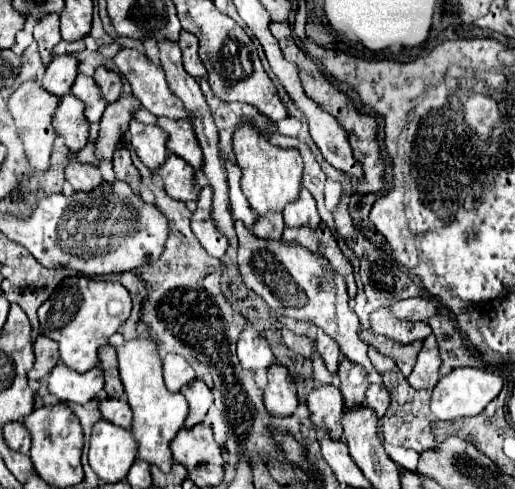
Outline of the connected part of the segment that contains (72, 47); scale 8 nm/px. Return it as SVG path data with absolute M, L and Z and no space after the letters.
M80 40L80 42L60 42L60 46L58 48L54 48L54 54L76 54L76 52L80 52L80 50L84 50L86 48L86 44L84 44L84 40Z

